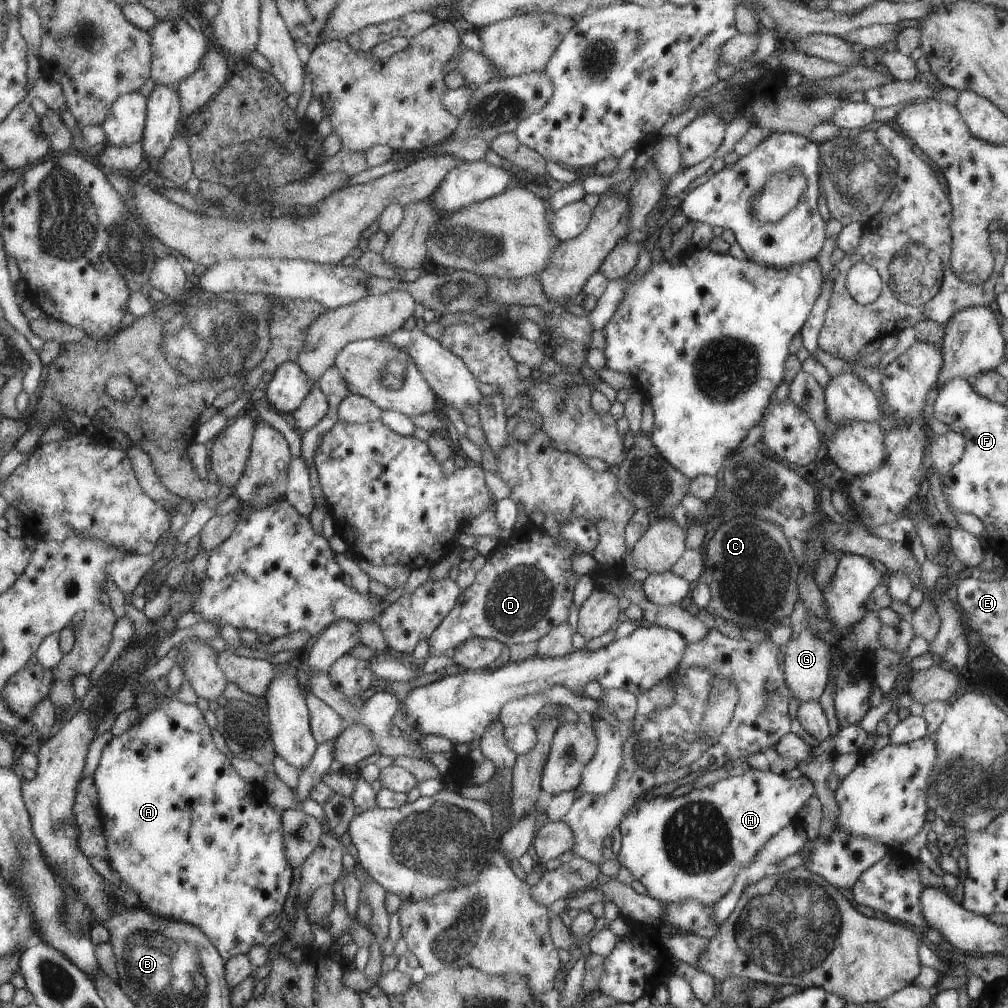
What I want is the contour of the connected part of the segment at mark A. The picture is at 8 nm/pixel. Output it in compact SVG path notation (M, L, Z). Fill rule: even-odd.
M174 697L164 698L156 708L144 717L140 717L139 721L133 724L129 731L113 737L108 742L102 753L95 777L101 794L101 811L111 854L110 865L112 869L119 873L123 881L122 888L126 886L126 890L134 890L138 894L141 907L149 913L182 921L203 930L203 933L211 939L211 943L216 947L216 950L219 950L219 953L223 955L224 960L228 960L239 954L247 954L256 944L265 946L269 950L286 937L286 931L282 929L266 934L266 932L262 932L260 924L262 924L262 918L282 912L284 902L286 902L288 892L290 892L290 884L292 884L292 868L290 868L290 863L285 855L282 824L282 813L284 811L278 809L278 818L276 818L275 808L266 804L264 800L260 804L258 784L246 781L246 790L244 790L244 778L232 766L226 755L216 748L216 744L212 742L208 725L205 716L196 707L196 704L187 704Z

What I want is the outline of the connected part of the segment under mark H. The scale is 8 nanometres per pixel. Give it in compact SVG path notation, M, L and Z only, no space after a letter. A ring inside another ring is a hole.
M751 768L745 774L725 778L701 790L691 790L678 798L646 797L651 791L641 795L625 813L620 824L623 841L617 859L644 884L648 895L663 904L698 899L713 906L728 892L738 871L752 864L756 854L760 854L780 830L799 823L800 809L816 795L816 785L804 775L792 779Z

